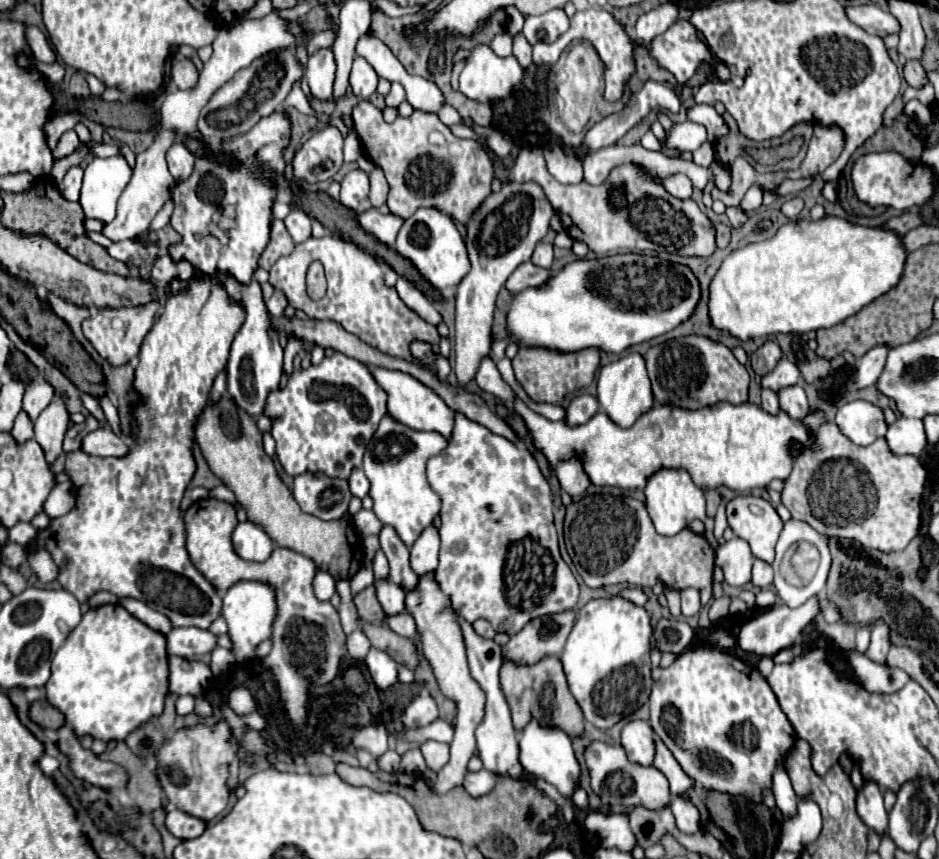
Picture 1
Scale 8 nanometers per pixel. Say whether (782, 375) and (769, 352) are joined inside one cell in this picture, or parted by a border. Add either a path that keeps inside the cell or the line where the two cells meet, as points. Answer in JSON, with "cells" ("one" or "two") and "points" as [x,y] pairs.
{"cells":"two","points":[[758,378],[769,375],[769,372],[773,372],[773,370],[777,367],[779,360],[781,360],[781,358],[785,356]]}

